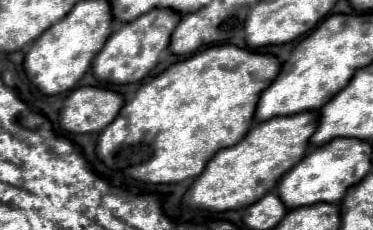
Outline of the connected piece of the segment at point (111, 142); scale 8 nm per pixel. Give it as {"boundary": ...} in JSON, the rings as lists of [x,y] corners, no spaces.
{"boundary":[[[212,45],[196,51],[190,57],[170,65],[138,89],[136,97],[128,101],[118,117],[100,133],[96,155],[110,169],[120,169],[126,175],[146,183],[176,183],[198,177],[200,169],[204,169],[204,161],[208,161],[216,149],[236,145],[236,141],[248,133],[256,115],[260,93],[276,79],[280,65],[282,63],[272,53],[256,53],[236,45]]]}

